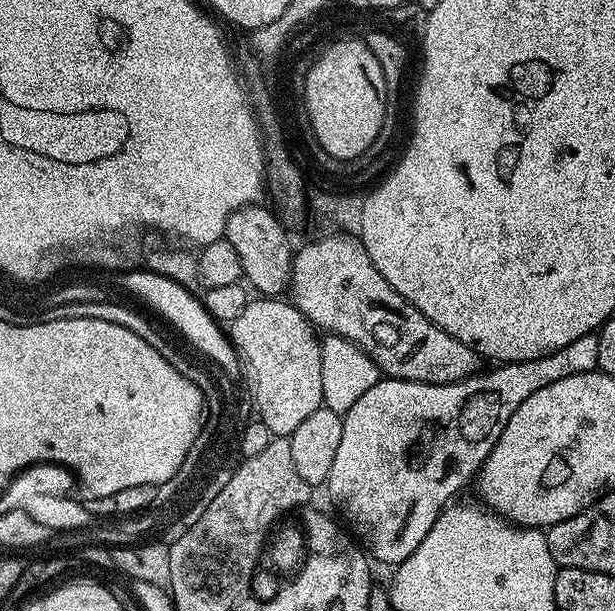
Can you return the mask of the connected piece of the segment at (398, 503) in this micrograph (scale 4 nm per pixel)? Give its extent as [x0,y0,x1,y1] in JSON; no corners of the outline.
[326,332,598,568]

